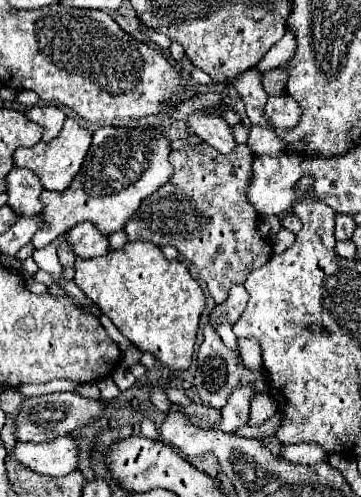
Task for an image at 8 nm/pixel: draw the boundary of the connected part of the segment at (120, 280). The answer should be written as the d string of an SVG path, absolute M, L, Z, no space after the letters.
M144 241L126 243L122 251L112 251L102 257L92 259L80 259L76 257L76 277L74 283L84 291L86 297L90 297L104 315L110 317L110 321L120 329L124 337L128 337L134 345L140 345L142 351L150 351L156 355L166 367L170 369L188 369L192 363L196 333L200 315L206 307L206 295L202 287L196 283L196 279L190 275L188 265L182 261L168 261L160 247Z

